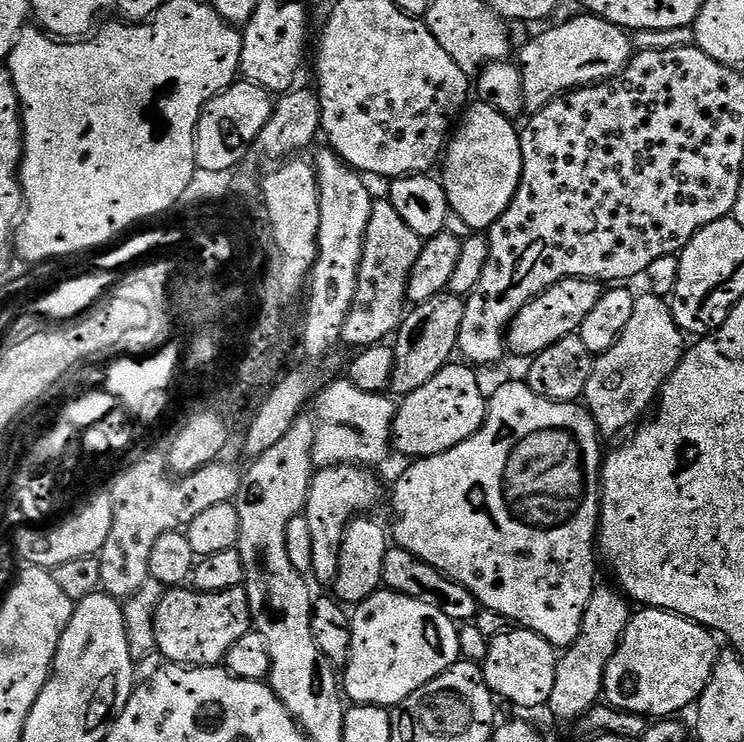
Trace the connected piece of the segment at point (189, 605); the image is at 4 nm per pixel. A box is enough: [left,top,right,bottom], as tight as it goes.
[154,586,252,668]

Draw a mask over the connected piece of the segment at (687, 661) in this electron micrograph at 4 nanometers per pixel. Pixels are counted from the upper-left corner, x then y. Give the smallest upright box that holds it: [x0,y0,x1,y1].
[603,607,722,718]

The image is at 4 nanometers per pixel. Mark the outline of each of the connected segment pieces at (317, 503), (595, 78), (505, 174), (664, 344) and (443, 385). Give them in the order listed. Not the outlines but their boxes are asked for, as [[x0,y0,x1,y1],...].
[[303,464,380,585],[519,14,634,113],[442,104,522,230],[583,294,685,437],[392,362,488,458]]

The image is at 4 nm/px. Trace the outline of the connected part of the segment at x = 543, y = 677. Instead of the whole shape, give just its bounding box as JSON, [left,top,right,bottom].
[482,626,557,708]

